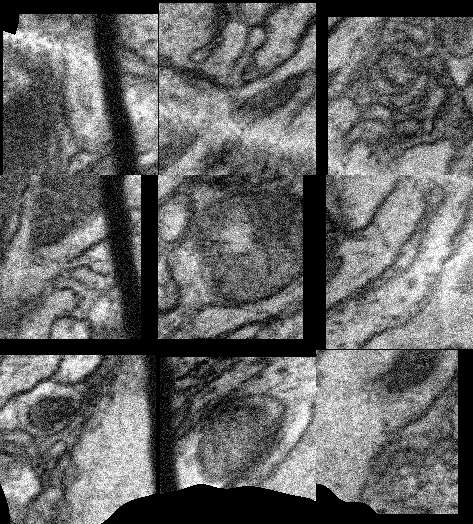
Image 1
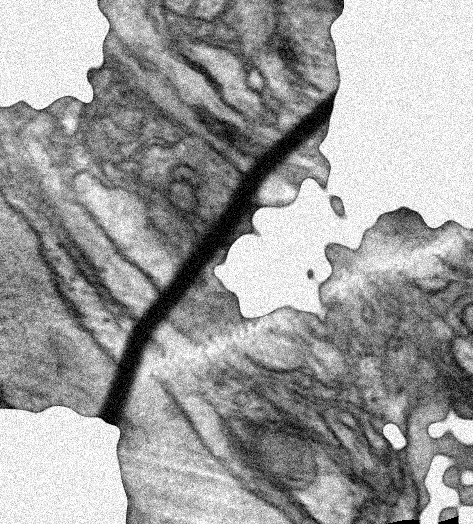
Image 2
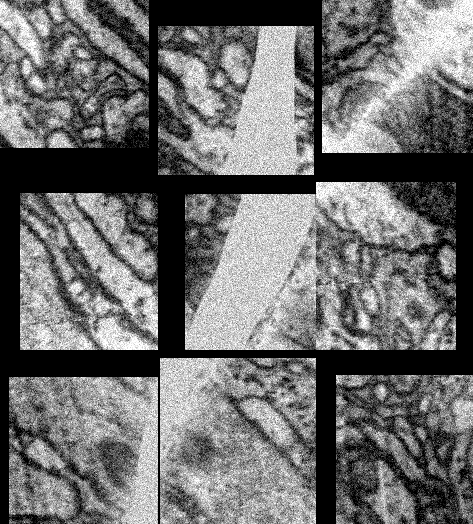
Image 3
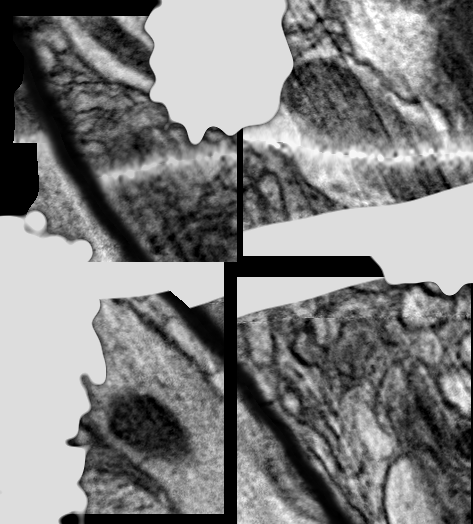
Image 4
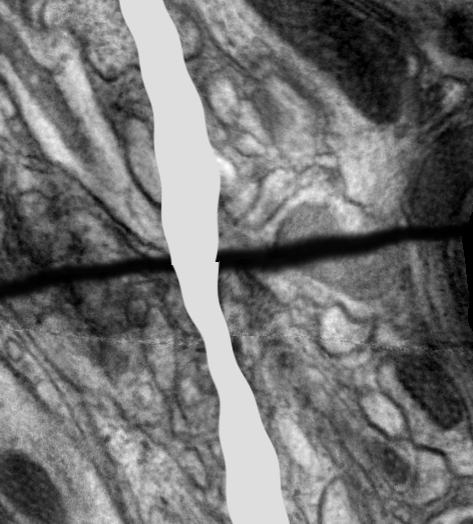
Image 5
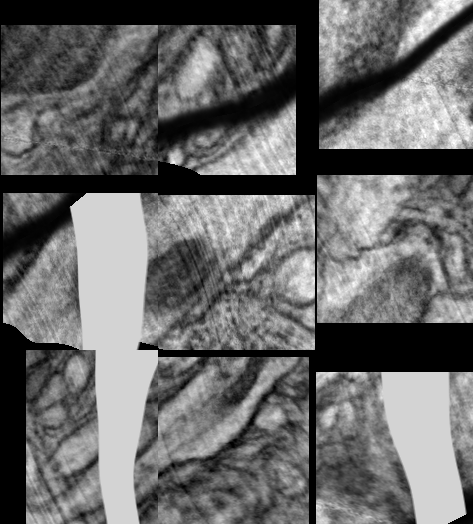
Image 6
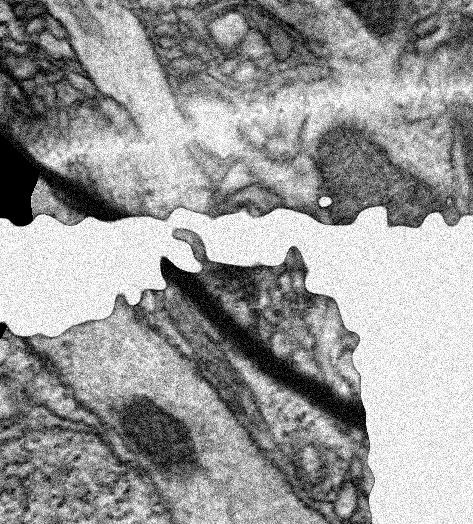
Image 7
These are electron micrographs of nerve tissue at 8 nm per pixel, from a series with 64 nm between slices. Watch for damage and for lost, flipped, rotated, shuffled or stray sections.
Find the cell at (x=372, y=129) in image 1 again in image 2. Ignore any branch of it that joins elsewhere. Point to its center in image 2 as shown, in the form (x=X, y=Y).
(x=187, y=176)

